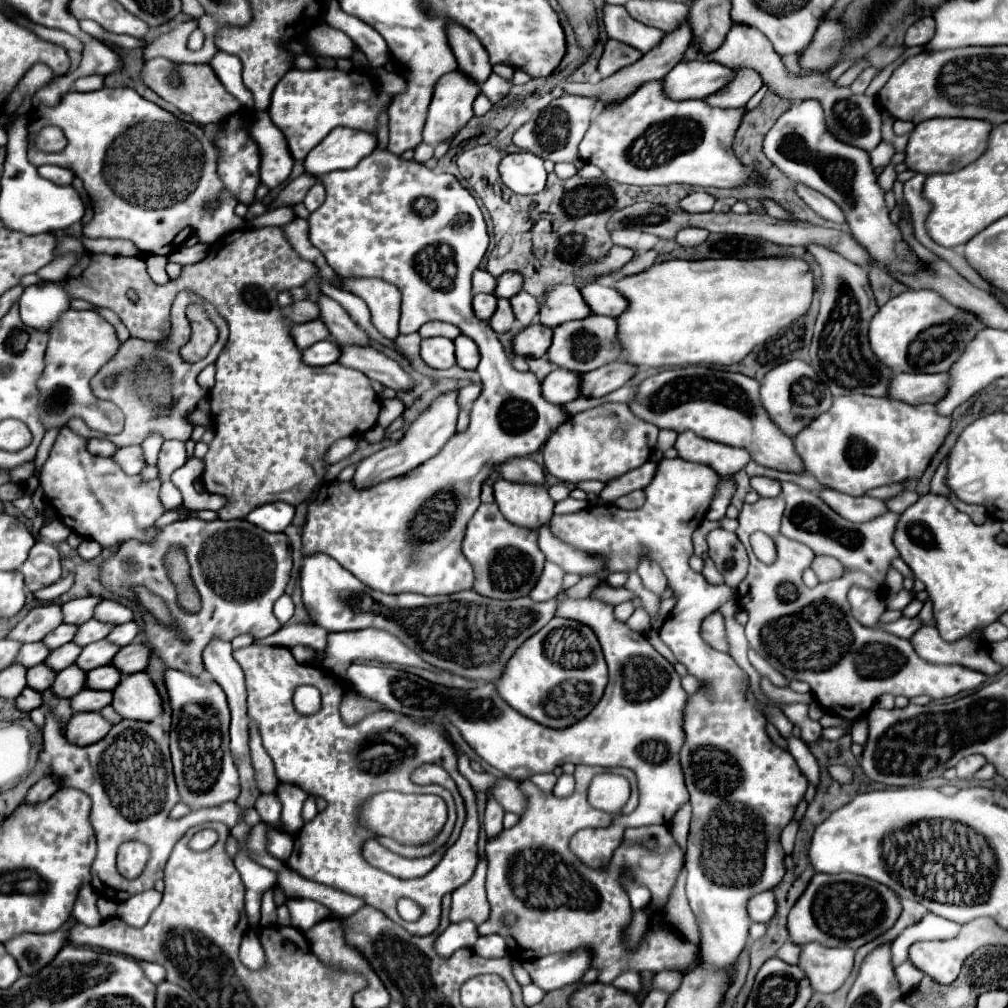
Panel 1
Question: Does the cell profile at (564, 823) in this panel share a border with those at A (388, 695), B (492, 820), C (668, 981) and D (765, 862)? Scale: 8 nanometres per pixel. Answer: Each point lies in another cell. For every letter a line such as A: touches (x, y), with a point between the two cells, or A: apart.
A: touches (576, 856)
B: touches (497, 835)
C: touches (668, 970)
D: touches (695, 953)

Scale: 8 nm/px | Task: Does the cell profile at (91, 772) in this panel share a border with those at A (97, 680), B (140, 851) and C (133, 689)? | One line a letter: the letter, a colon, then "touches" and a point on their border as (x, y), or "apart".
A: apart
B: touches (144, 862)
C: touches (141, 719)

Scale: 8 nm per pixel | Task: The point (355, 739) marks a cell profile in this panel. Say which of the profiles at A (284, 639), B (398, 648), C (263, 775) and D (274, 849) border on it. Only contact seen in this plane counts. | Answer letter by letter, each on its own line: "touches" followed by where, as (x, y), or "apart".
A: touches (272, 645)
B: touches (332, 673)
C: touches (266, 750)
D: touches (292, 849)

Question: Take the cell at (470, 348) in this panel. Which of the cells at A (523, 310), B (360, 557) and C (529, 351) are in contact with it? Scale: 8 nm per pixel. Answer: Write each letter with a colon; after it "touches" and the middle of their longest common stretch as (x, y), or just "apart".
A: apart
B: touches (476, 345)
C: apart

